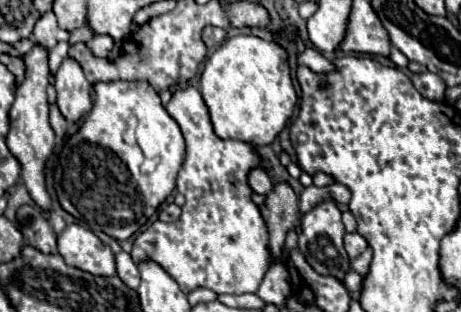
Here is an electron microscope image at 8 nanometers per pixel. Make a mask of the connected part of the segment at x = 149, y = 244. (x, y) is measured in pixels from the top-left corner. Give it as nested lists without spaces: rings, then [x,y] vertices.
[[[187,86],[179,88],[173,92],[169,104],[165,110],[175,118],[179,124],[187,152],[183,166],[177,176],[177,190],[185,196],[183,204],[183,214],[177,222],[173,224],[163,224],[163,222],[153,222],[145,232],[141,232],[135,238],[131,258],[137,262],[151,258],[155,260],[167,274],[175,278],[179,288],[189,294],[195,288],[209,288],[215,294],[247,294],[247,292],[257,292],[269,264],[271,256],[267,250],[267,228],[265,222],[259,214],[259,208],[251,202],[251,188],[247,184],[247,172],[259,164],[257,154],[253,152],[253,146],[239,142],[239,140],[221,140],[215,136],[207,106],[199,94],[197,88]]]

